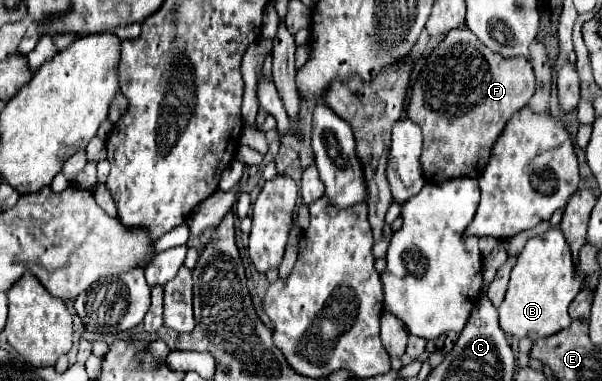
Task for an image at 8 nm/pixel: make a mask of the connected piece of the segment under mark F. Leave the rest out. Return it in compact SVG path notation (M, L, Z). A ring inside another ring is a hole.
M453 29L427 57L413 83L407 115L423 131L421 167L431 183L453 177L479 177L503 127L535 93L529 59L499 57L469 29Z

